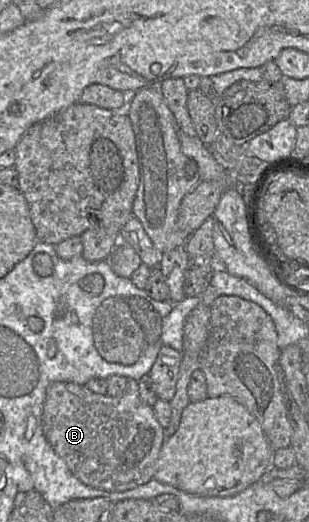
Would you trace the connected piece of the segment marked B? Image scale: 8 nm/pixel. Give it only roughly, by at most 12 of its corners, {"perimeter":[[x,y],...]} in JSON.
{"perimeter":[[138,381],[54,382],[43,433],[81,482],[154,478],[165,429]]}

